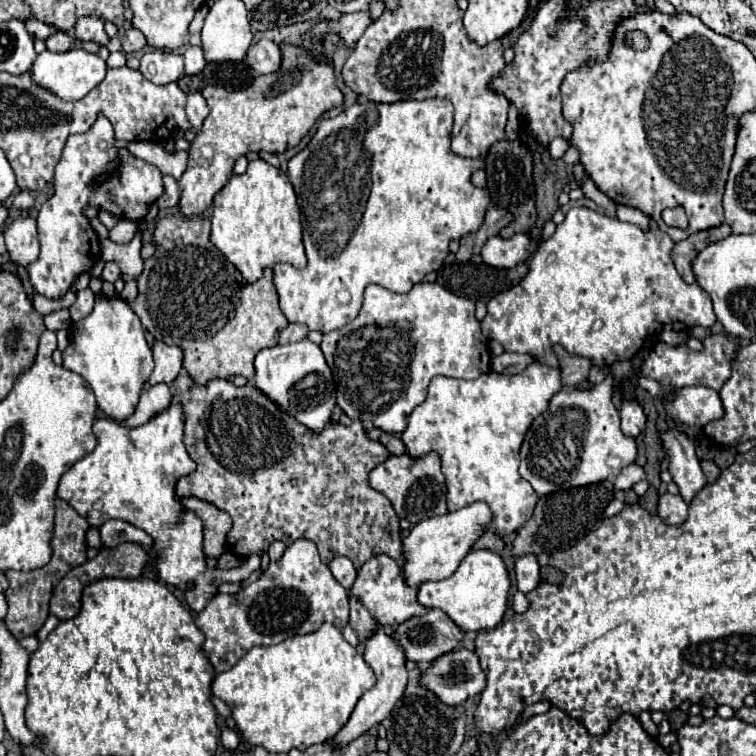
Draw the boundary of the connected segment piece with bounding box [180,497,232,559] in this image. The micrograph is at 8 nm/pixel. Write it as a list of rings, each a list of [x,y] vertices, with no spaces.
[[[188,497],[188,499],[180,499],[180,503],[196,513],[202,519],[204,525],[204,555],[218,559],[224,553],[226,547],[226,535],[232,527],[232,519],[226,511],[214,507],[212,503],[200,501],[196,497]]]

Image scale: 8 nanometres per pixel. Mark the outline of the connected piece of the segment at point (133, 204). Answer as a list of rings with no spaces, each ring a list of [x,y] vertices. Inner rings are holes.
[[[102,113],[86,133],[70,135],[56,165],[54,195],[42,205],[36,217],[40,255],[26,267],[34,289],[48,299],[60,299],[70,289],[74,279],[80,273],[90,271],[100,259],[100,239],[90,227],[90,219],[84,215],[88,207],[117,213],[123,219],[139,221],[146,217],[148,209],[162,193],[164,185],[160,169],[134,157],[128,149],[118,149],[114,127]],[[114,159],[118,159],[116,167]]]

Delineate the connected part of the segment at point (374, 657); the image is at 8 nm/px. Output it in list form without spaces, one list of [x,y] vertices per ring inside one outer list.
[[[378,627],[376,633],[366,641],[364,661],[372,667],[372,671],[374,671],[374,675],[376,675],[376,685],[374,685],[372,689],[368,689],[368,691],[360,697],[360,701],[358,701],[358,705],[354,707],[354,711],[352,711],[348,723],[332,737],[330,745],[332,745],[334,749],[346,747],[348,743],[352,743],[354,739],[358,739],[360,735],[368,733],[374,725],[382,723],[382,721],[392,713],[396,701],[398,701],[398,699],[402,697],[402,693],[404,693],[406,679],[408,679],[408,673],[406,673],[406,667],[404,667],[406,657],[402,655],[402,649],[400,649],[400,647],[394,643],[394,639],[390,637],[390,629]]]

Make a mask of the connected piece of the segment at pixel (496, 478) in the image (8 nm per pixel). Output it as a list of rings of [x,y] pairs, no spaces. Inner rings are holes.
[[[532,363],[530,367],[526,367],[526,371],[518,375],[484,373],[472,381],[436,375],[428,385],[428,395],[424,403],[420,403],[412,411],[408,427],[400,435],[400,439],[406,445],[406,453],[414,459],[420,459],[428,453],[440,455],[442,473],[446,477],[448,511],[468,507],[476,501],[484,501],[492,511],[492,521],[486,525],[486,531],[492,531],[498,537],[504,537],[508,533],[518,531],[532,517],[538,495],[532,489],[532,485],[524,481],[518,473],[518,465],[520,465],[518,453],[520,453],[528,427],[540,413],[546,411],[550,397],[558,393],[560,389],[562,389],[562,381],[558,379],[558,369],[544,363]]]

